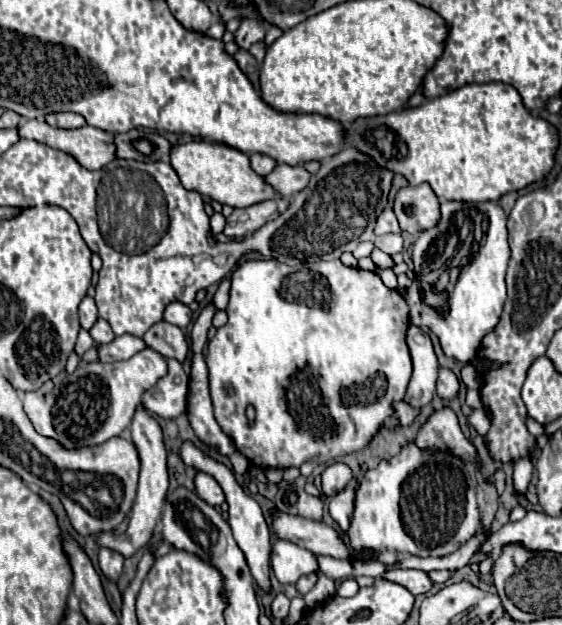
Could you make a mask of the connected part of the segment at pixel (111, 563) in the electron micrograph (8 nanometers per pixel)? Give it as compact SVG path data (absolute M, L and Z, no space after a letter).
M100 550L98 562L100 562L100 570L102 570L110 580L118 580L118 576L120 576L120 572L122 572L122 564L124 564L124 556L122 556L120 552Z

